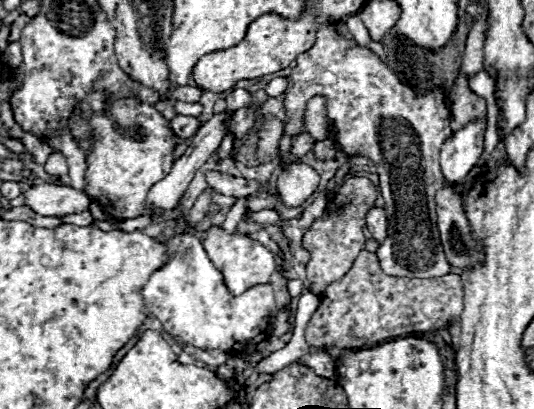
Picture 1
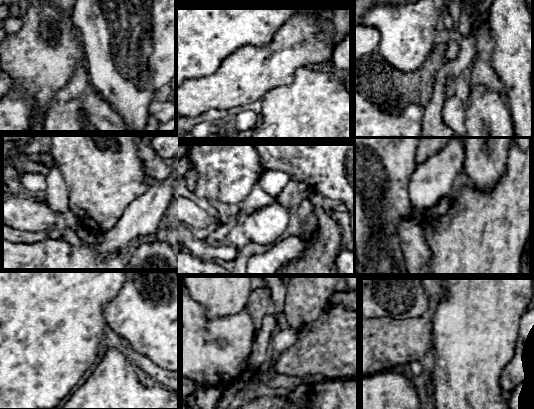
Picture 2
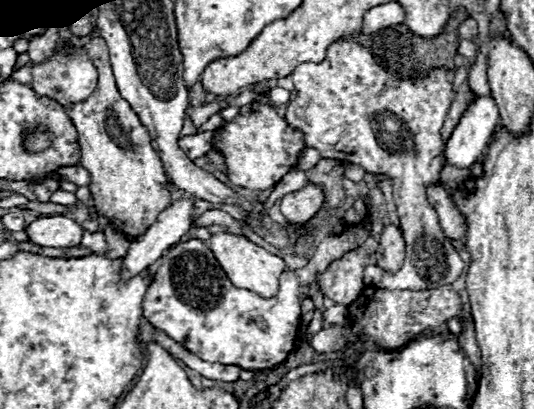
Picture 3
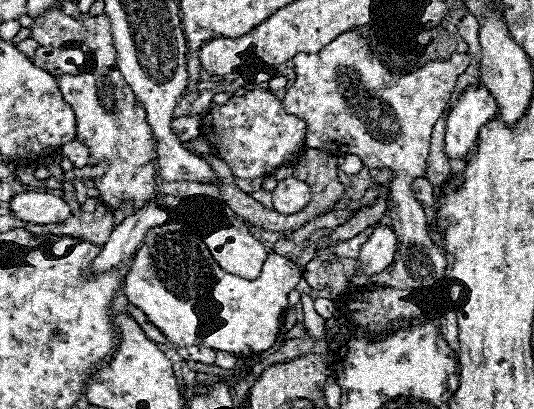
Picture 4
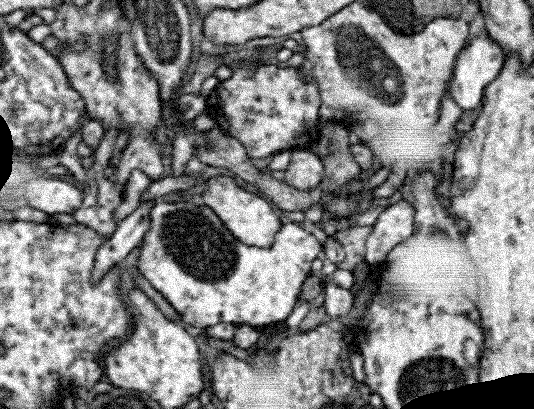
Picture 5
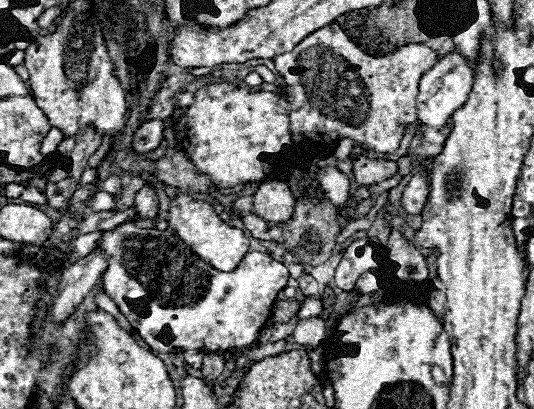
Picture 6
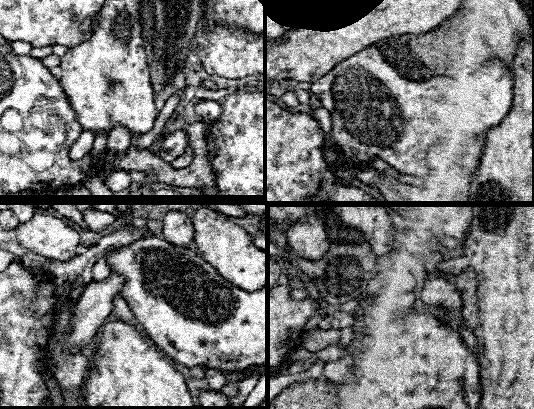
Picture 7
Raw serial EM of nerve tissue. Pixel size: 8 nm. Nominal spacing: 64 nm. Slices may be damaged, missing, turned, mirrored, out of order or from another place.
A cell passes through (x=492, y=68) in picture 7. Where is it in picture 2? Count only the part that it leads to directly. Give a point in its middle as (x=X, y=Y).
(x=434, y=179)

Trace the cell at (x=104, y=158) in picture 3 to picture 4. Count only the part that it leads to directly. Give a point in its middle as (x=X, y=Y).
(x=110, y=120)

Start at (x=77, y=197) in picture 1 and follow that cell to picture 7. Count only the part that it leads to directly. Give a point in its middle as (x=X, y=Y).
(x=46, y=236)

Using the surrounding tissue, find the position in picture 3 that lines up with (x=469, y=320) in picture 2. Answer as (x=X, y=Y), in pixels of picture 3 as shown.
(x=506, y=279)

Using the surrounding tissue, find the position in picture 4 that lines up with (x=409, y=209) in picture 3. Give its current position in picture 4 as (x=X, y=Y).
(x=399, y=204)

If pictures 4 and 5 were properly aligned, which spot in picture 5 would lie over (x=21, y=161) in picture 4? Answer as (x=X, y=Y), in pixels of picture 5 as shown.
(x=33, y=148)

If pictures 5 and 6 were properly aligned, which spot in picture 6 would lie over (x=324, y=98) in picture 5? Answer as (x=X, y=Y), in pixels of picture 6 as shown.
(x=294, y=124)

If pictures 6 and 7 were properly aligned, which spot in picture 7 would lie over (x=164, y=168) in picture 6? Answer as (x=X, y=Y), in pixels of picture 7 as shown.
(x=193, y=179)

